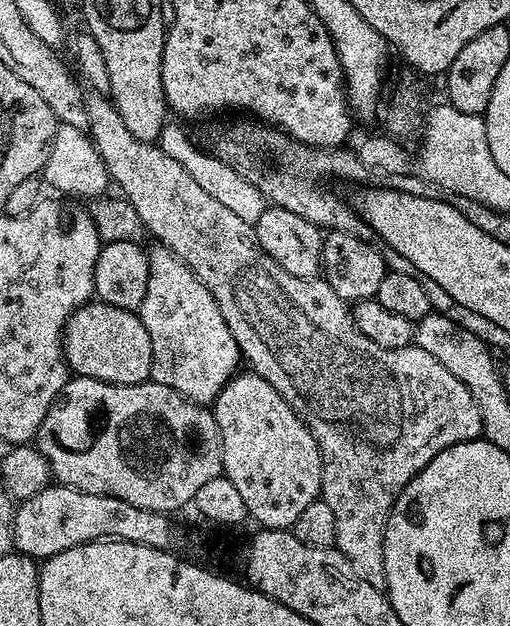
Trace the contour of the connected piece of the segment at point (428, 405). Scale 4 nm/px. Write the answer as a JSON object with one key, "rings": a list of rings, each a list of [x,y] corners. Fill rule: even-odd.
{"rings":[[[103,95],[88,96],[86,128],[89,130],[91,140],[95,143],[96,151],[98,151],[105,163],[108,178],[114,184],[115,181],[119,184],[118,192],[133,205],[134,211],[137,211],[137,215],[140,216],[144,230],[150,235],[152,233],[159,240],[156,242],[162,243],[179,260],[191,268],[191,274],[207,288],[209,295],[215,300],[215,307],[219,310],[221,319],[227,324],[232,339],[237,343],[242,360],[244,362],[248,361],[251,364],[248,366],[250,366],[253,372],[261,379],[265,379],[265,383],[269,383],[269,387],[273,387],[273,391],[277,391],[277,395],[281,395],[281,399],[285,399],[285,403],[306,423],[307,430],[313,435],[313,439],[319,448],[319,454],[323,460],[323,492],[321,500],[329,503],[329,507],[337,519],[337,535],[335,536],[334,548],[340,549],[343,552],[345,559],[349,559],[349,567],[353,567],[353,572],[359,578],[365,579],[365,583],[369,583],[369,587],[386,590],[387,580],[385,579],[383,536],[385,535],[385,527],[387,526],[387,517],[391,514],[391,509],[399,498],[399,492],[437,454],[462,441],[474,441],[482,434],[482,417],[479,414],[473,395],[466,389],[465,383],[461,383],[461,380],[457,379],[455,375],[450,374],[428,351],[419,349],[416,344],[409,344],[404,349],[382,349],[381,347],[377,347],[377,343],[373,343],[368,337],[361,335],[356,330],[352,318],[349,316],[348,306],[340,301],[338,297],[327,294],[326,281],[322,279],[294,277],[293,275],[289,275],[289,271],[282,269],[276,261],[269,259],[269,255],[263,252],[259,248],[259,244],[255,242],[255,231],[248,221],[241,219],[240,216],[229,211],[229,208],[225,207],[224,204],[213,199],[213,196],[203,190],[200,184],[196,183],[192,176],[189,175],[189,172],[185,171],[180,163],[177,163],[176,159],[171,159],[169,155],[165,155],[165,152],[159,149],[158,144],[149,141],[138,141],[136,137],[129,135],[129,130],[125,128],[125,123],[121,123],[121,115],[117,115],[114,101]],[[294,293],[319,294],[316,297],[307,297],[304,299],[303,313],[307,317],[299,317],[296,321],[291,321],[291,296]]]}

